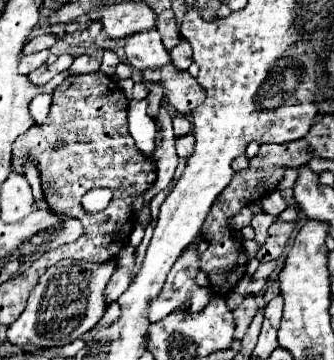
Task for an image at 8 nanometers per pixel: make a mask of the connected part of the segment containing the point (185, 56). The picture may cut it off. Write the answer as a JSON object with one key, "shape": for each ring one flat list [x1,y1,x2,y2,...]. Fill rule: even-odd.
{"shape":[[181,39,181,43,171,49,171,59,177,69,187,69,193,63,191,57,193,57,193,49,187,43,187,39]]}

